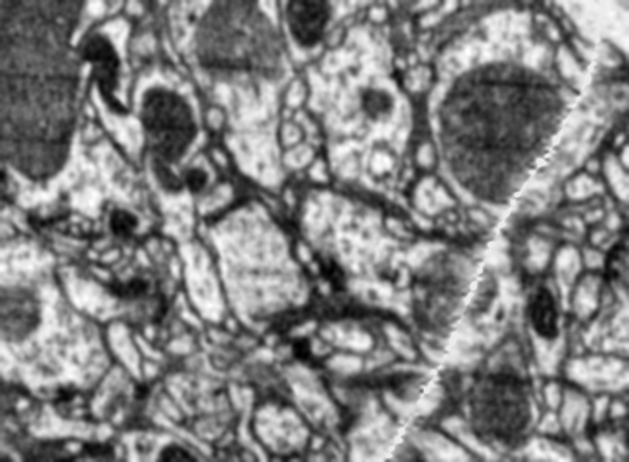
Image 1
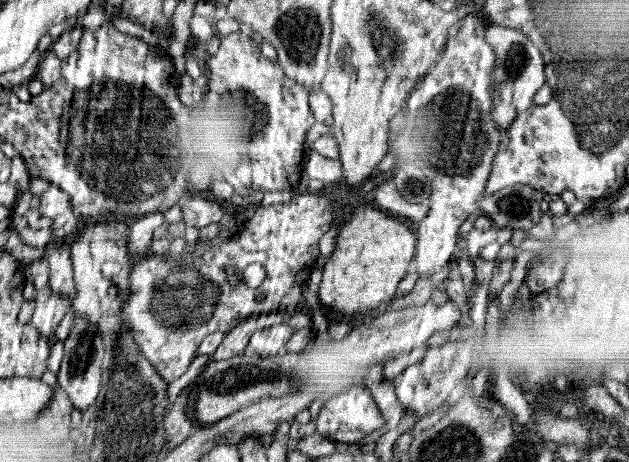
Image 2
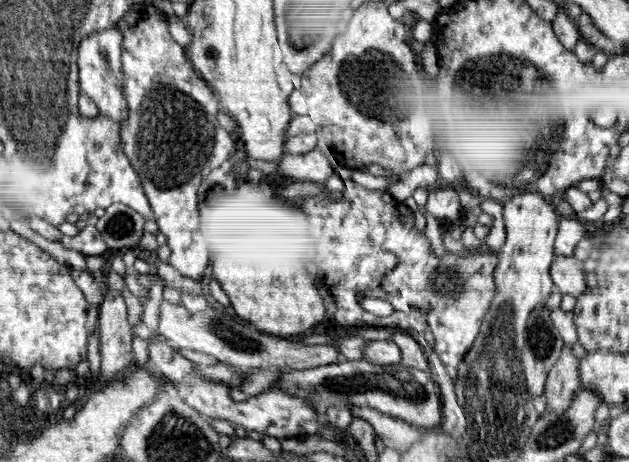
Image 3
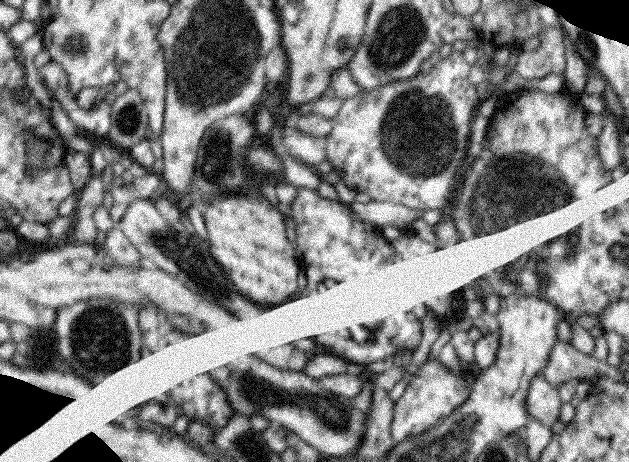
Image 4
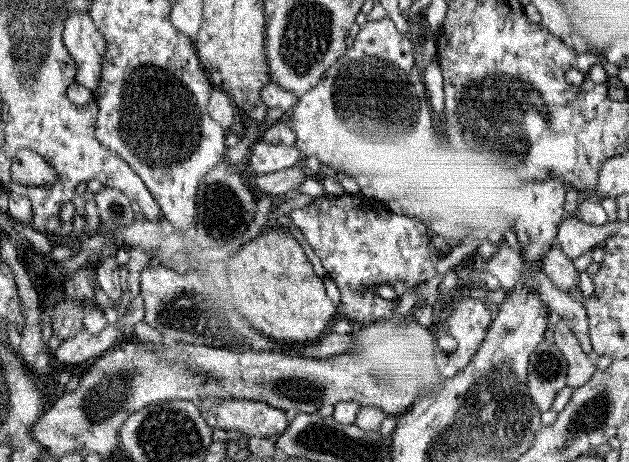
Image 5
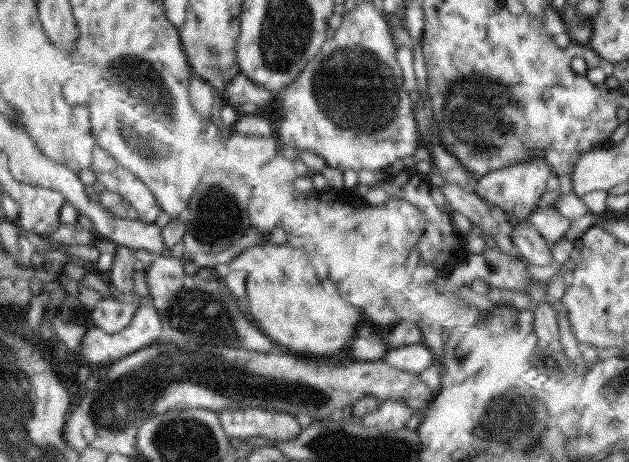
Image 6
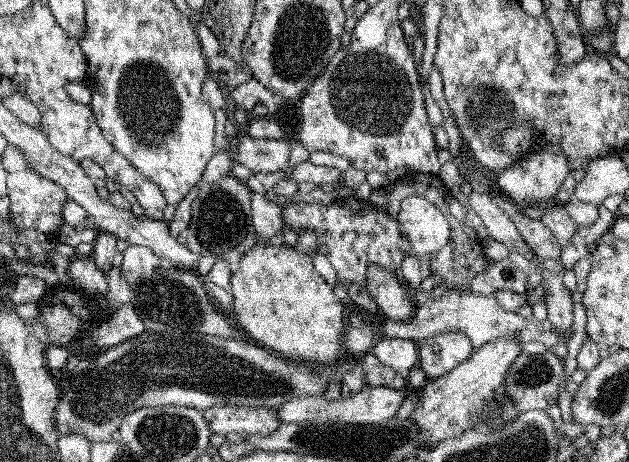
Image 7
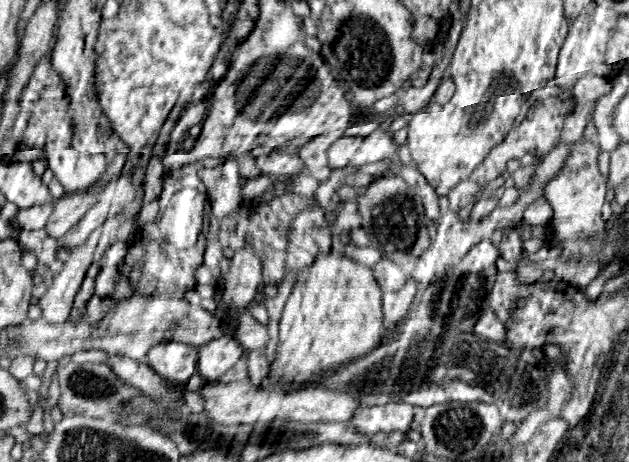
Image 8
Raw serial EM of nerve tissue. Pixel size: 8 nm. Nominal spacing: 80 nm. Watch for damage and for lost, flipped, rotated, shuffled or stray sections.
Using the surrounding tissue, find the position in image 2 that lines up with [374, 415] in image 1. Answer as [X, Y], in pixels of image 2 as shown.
[244, 412]

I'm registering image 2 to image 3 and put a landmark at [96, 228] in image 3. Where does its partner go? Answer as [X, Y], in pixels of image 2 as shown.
[541, 209]

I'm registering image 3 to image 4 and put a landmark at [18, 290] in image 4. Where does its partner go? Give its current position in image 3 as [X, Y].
[75, 437]

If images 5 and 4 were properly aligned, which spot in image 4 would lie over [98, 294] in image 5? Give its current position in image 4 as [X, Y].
[80, 188]

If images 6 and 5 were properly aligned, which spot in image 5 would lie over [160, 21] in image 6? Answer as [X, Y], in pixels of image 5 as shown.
[177, 27]

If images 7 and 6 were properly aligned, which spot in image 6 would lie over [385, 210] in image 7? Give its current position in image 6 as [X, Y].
[368, 204]

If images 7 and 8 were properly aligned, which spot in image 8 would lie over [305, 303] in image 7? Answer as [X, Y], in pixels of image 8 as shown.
[315, 308]

